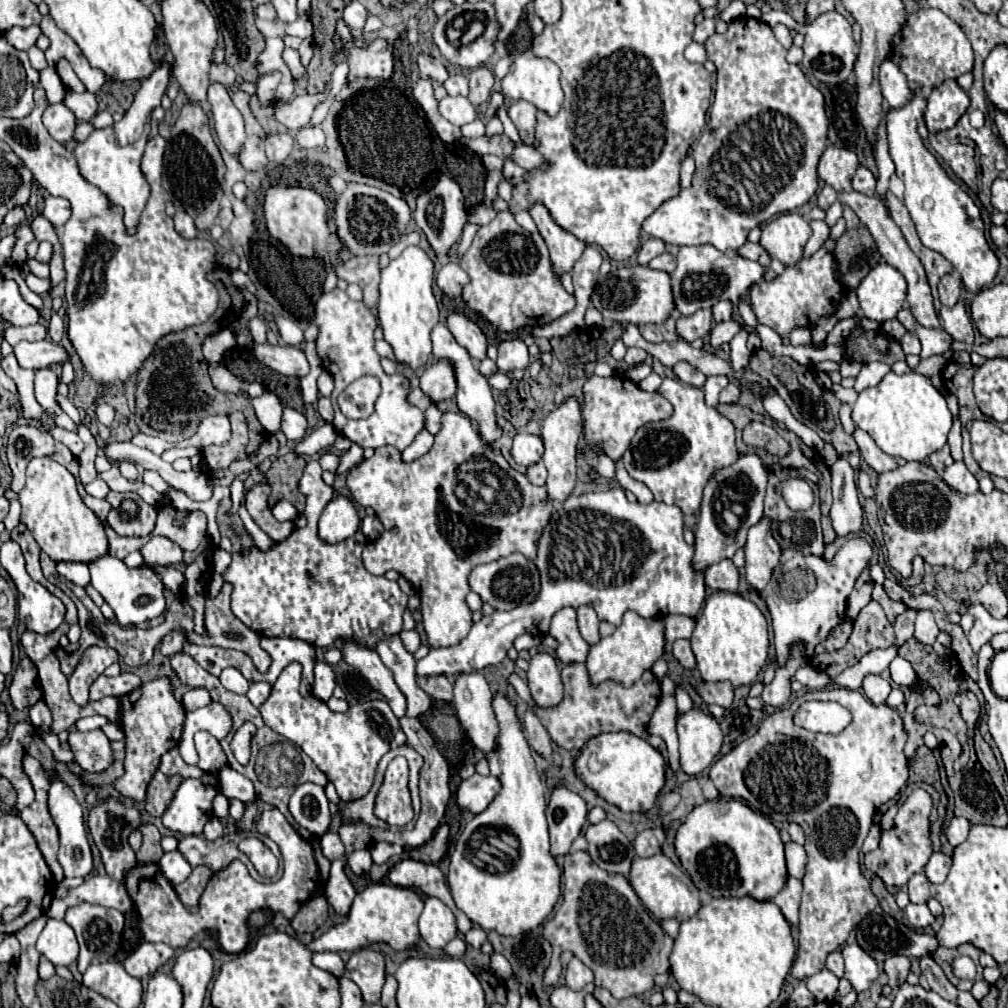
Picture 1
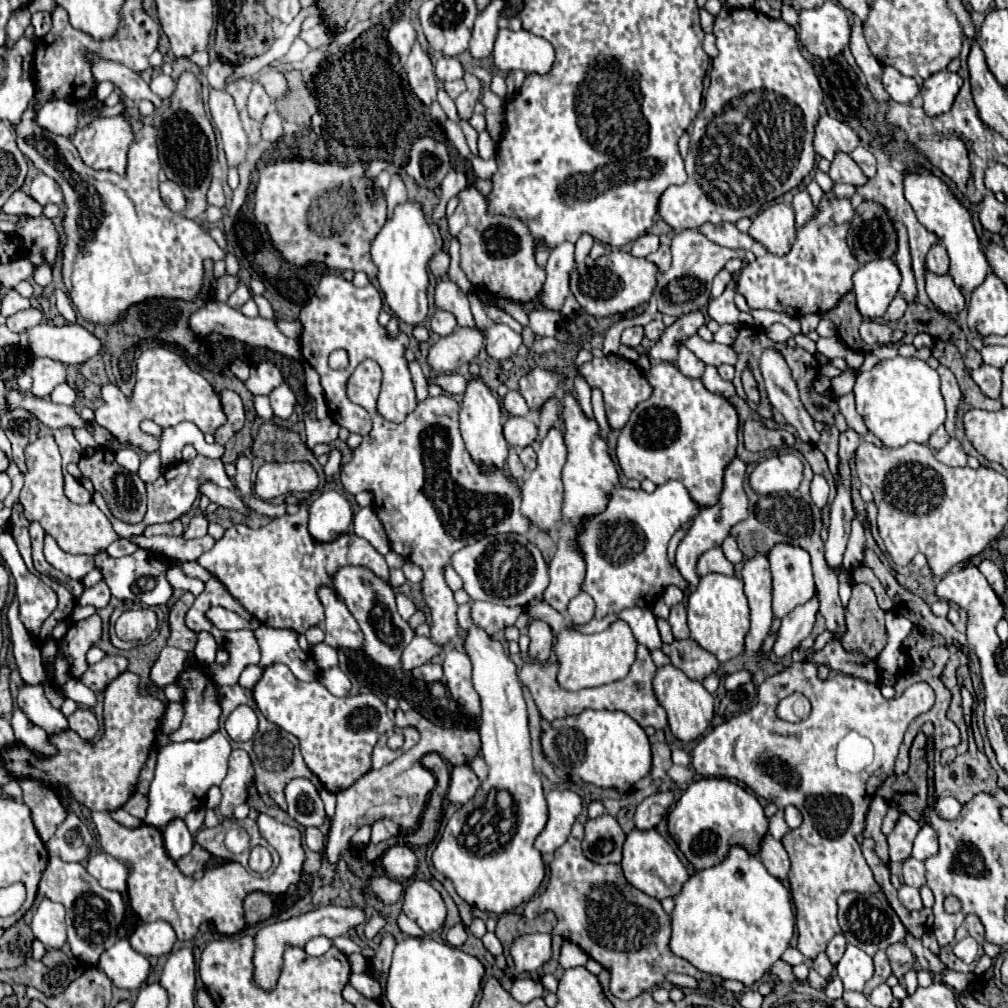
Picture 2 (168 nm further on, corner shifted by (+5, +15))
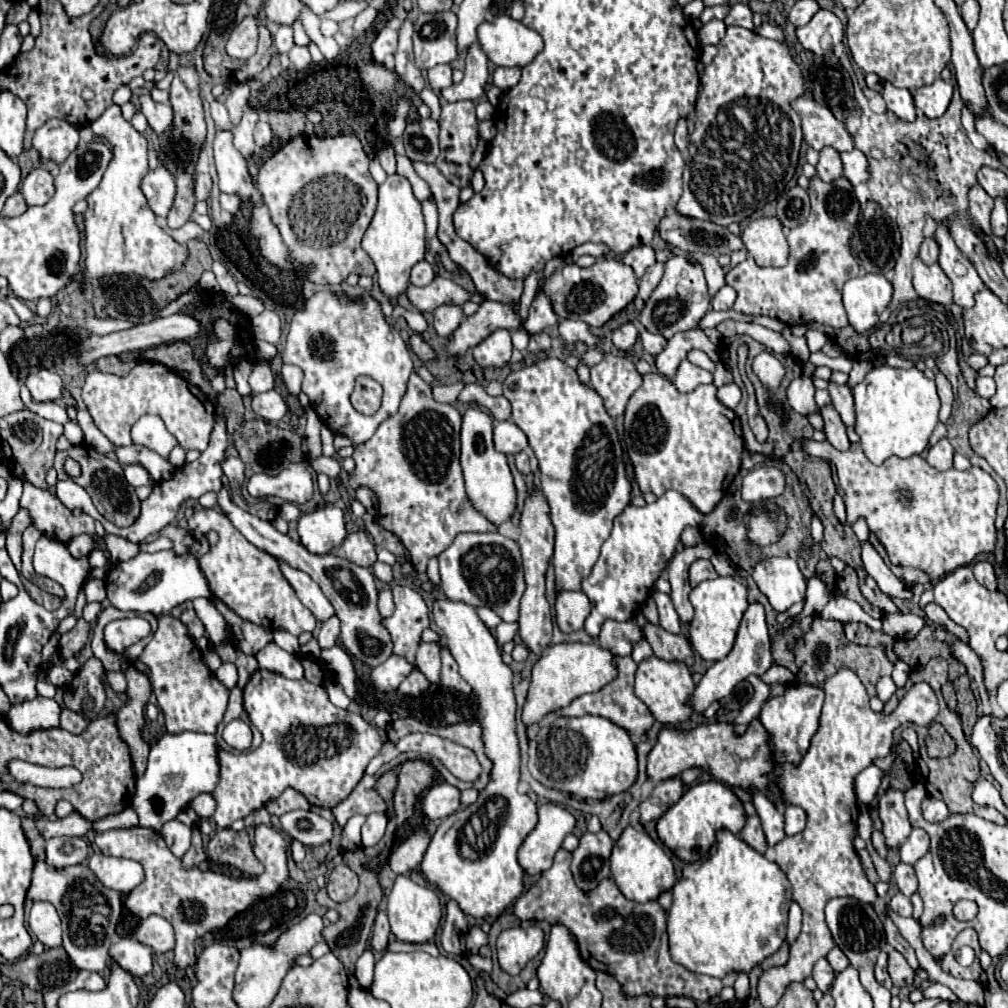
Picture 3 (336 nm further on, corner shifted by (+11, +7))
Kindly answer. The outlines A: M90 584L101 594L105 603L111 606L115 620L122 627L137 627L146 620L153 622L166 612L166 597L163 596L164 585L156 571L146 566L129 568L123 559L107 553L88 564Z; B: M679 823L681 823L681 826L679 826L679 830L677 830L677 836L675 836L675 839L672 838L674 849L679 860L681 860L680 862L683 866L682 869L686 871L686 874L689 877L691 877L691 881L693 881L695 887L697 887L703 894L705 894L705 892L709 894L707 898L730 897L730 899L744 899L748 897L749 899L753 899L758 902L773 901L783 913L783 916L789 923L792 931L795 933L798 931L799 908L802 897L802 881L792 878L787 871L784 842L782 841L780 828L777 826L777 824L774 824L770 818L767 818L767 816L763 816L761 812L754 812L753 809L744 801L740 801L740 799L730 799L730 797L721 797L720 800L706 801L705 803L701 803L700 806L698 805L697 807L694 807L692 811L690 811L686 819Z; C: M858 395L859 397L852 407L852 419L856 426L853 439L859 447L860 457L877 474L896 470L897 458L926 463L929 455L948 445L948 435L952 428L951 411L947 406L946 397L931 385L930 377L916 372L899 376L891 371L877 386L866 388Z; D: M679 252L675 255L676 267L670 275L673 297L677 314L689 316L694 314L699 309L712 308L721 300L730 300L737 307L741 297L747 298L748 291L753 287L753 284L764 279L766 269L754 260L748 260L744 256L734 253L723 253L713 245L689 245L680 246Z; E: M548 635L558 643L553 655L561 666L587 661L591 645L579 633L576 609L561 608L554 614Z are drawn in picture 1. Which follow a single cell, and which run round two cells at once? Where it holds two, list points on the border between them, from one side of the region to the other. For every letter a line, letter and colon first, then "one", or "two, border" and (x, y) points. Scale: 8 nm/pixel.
A: one
B: two, border (789, 875), (784, 886), (772, 900)
C: two, border (856, 428), (862, 429), (886, 453), (896, 458)
D: one
E: one

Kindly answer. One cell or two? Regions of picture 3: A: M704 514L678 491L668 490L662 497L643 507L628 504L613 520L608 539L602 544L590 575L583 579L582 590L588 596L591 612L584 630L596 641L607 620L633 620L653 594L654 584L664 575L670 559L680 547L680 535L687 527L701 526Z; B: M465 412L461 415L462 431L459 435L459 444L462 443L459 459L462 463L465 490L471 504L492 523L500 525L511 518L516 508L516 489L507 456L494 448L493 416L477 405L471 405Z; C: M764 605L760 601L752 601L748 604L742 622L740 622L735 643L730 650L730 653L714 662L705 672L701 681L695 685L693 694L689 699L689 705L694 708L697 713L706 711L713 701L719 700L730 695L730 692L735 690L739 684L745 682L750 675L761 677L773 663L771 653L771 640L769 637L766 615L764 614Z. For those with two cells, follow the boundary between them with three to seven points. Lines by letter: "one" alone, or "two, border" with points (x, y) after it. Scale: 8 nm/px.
A: one
B: one
C: one

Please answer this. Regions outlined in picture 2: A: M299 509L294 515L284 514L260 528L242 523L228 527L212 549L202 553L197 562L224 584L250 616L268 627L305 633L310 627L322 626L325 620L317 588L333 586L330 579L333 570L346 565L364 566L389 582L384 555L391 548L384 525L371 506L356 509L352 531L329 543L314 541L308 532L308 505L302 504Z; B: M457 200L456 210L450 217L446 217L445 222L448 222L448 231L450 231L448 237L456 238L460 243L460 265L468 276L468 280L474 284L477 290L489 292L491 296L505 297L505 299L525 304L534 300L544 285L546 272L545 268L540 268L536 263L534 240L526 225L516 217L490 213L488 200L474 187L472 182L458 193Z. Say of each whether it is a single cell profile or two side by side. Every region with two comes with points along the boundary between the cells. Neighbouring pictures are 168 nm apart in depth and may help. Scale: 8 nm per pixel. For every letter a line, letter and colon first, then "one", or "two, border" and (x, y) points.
A: two, border (352, 532), (365, 538), (383, 555)
B: one

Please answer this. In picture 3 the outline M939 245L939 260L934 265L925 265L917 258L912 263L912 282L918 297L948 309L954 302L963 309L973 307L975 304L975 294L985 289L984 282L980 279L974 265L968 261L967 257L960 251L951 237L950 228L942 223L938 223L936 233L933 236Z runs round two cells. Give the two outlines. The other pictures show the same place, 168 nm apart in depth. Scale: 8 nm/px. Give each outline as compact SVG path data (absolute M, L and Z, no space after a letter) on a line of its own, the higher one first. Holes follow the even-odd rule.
M938 223L933 236L939 245L938 263L953 285L953 302L963 309L973 307L975 294L985 289L974 265L960 251L951 237L950 228Z
M917 258L912 263L912 282L918 297L948 309L953 303L953 285L940 264L925 265Z

